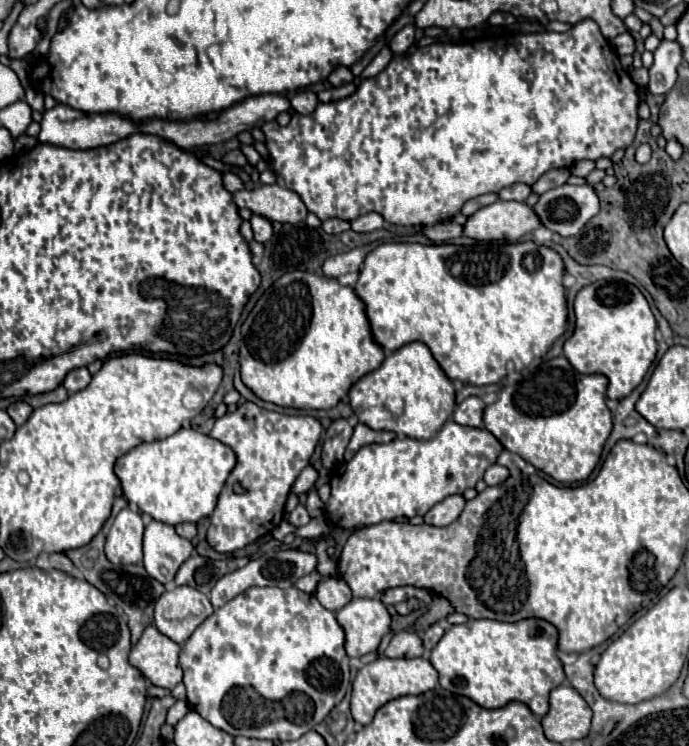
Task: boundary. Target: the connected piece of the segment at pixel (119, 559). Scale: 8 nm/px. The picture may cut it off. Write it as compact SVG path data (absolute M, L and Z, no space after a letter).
M122 509L106 539L106 557L114 565L128 565L142 561L142 533L144 523L138 511Z

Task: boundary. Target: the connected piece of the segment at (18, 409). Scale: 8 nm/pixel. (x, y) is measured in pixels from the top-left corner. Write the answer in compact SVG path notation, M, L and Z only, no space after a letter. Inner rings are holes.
M16 401L16 403L12 403L12 405L8 407L8 415L12 417L12 421L14 421L16 425L24 425L26 419L30 417L30 413L32 413L32 407L30 407L26 401Z

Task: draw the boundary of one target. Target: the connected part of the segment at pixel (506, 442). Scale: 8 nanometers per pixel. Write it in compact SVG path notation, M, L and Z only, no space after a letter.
M564 355L538 361L522 373L512 373L506 377L506 385L500 389L498 401L484 409L484 425L504 445L504 449L520 455L552 479L560 483L586 481L596 469L602 447L612 431L612 413L606 407L606 387L608 379L604 375L582 375Z

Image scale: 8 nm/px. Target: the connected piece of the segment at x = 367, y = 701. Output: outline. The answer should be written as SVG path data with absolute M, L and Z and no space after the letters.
M378 657L376 661L364 665L352 683L352 717L356 723L368 725L374 719L374 713L388 703L390 699L402 697L402 695L420 695L430 689L434 689L438 683L438 673L430 665L428 659L388 659Z

